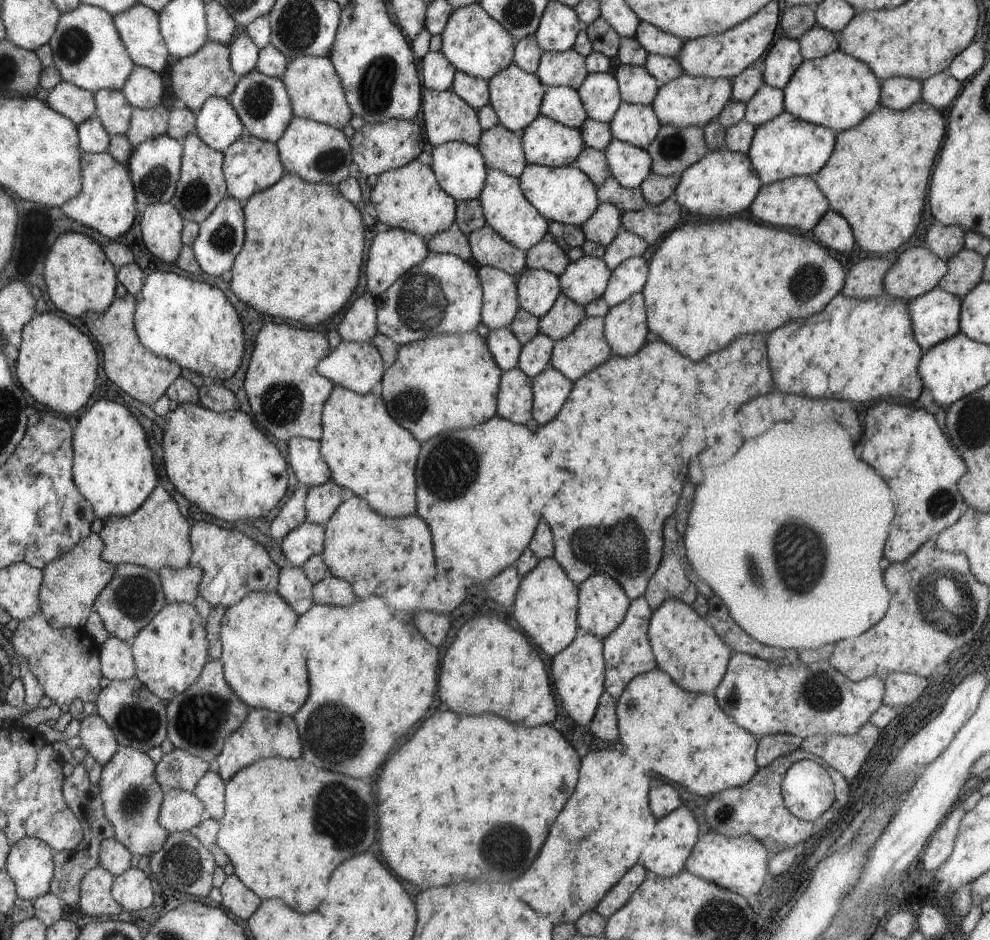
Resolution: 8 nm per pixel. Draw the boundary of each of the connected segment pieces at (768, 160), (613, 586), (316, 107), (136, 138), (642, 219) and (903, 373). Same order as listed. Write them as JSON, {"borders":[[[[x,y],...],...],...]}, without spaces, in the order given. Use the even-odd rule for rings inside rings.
{"borders":[[[[784,110],[775,119],[756,127],[755,138],[747,152],[753,169],[760,172],[764,185],[793,176],[814,176],[830,158],[836,142],[836,132],[816,126]]],[[[595,574],[580,583],[579,625],[593,635],[610,636],[627,616],[631,599],[623,585],[608,574]]],[[[302,55],[296,57],[289,61],[287,70],[281,79],[290,94],[295,117],[320,121],[322,124],[329,124],[336,128],[344,128],[350,122],[351,105],[347,98],[344,98],[345,88],[342,88],[342,78],[338,76],[328,56]]],[[[162,104],[149,109],[135,108],[130,127],[125,132],[133,148],[145,140],[166,133],[169,129],[168,117],[169,110]]],[[[674,199],[653,205],[647,203],[639,211],[622,213],[622,229],[636,233],[648,244],[656,244],[664,234],[674,230],[682,218],[682,210]]],[[[884,293],[878,298],[856,300],[856,298],[836,296],[824,312],[810,316],[808,320],[788,322],[776,332],[768,334],[768,352],[772,352],[772,376],[776,376],[776,390],[788,394],[804,394],[812,398],[842,398],[858,404],[872,400],[902,398],[914,402],[922,392],[919,364],[922,348],[912,334],[912,321],[902,299]]]]}

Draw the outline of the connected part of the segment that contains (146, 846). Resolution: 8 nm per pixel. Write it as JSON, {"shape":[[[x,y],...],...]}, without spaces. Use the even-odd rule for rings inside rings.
{"shape":[[[120,747],[101,771],[98,782],[105,817],[113,824],[114,839],[125,845],[131,854],[152,857],[167,844],[169,832],[160,822],[165,788],[156,777],[156,762],[147,753]]]}

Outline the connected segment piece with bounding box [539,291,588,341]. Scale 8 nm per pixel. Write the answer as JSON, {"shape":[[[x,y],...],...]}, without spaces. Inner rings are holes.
{"shape":[[[561,291],[552,308],[539,318],[539,332],[557,341],[570,335],[587,317],[586,308]]]}

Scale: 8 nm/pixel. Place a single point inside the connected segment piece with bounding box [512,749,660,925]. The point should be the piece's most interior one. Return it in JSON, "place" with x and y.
{"place":[601,835]}

